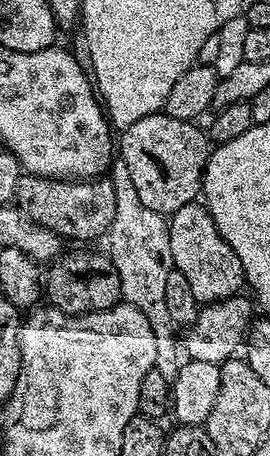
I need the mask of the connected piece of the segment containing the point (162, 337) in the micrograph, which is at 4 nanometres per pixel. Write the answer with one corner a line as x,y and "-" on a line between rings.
115,158
109,168
108,180
115,187
115,215
111,227
106,234
110,249
110,263
119,273
120,291
123,302
132,305
146,316
146,321
155,339
155,369
169,384
177,378
182,364
179,357
180,343
174,335
176,325
172,322
166,308
165,284
168,273
174,268
171,254
167,218
142,203
138,191
131,182
130,171
126,161

